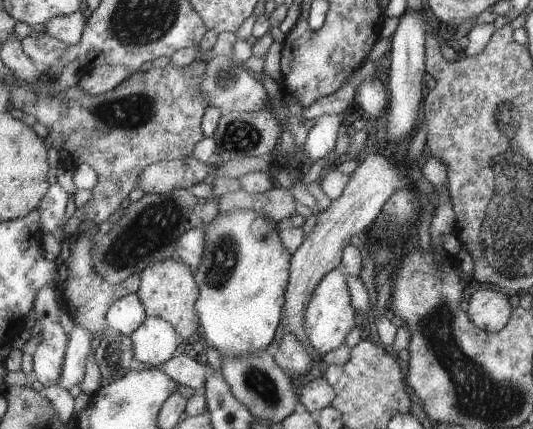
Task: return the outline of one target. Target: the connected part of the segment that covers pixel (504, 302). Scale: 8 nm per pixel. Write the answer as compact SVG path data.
M478 289L469 298L468 314L482 330L500 332L510 322L514 310L508 297L498 290Z

